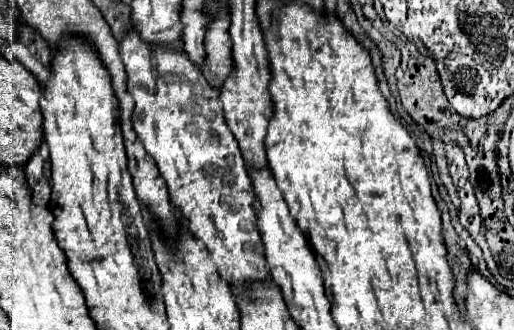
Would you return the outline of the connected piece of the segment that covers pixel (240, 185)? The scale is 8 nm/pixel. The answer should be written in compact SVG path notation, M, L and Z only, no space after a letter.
M130 28L124 38L118 42L120 58L126 68L128 92L134 98L132 126L136 130L138 140L144 144L146 152L154 158L162 178L166 180L170 200L176 210L188 224L188 230L204 242L208 252L212 254L214 264L218 266L222 278L228 284L242 286L254 278L266 278L268 264L264 258L264 246L260 240L260 232L256 228L256 198L252 190L252 182L246 174L246 164L242 154L238 152L238 142L234 140L230 128L226 128L222 104L218 98L218 90L206 84L202 72L190 64L190 60L180 52L170 52L170 48L150 48L134 28Z

